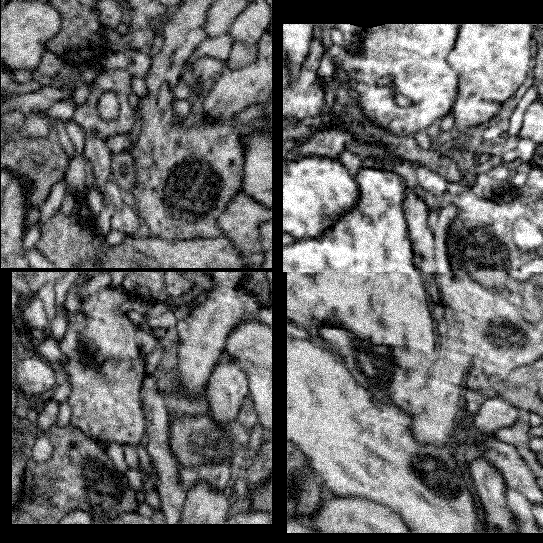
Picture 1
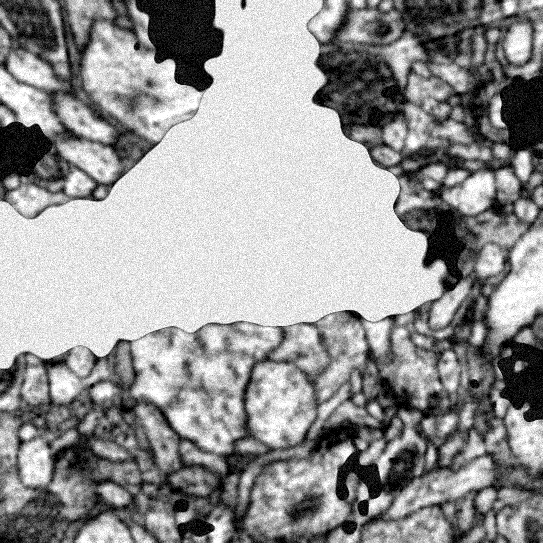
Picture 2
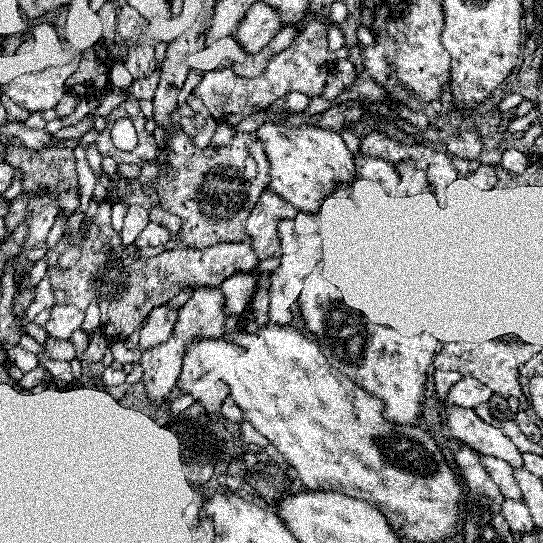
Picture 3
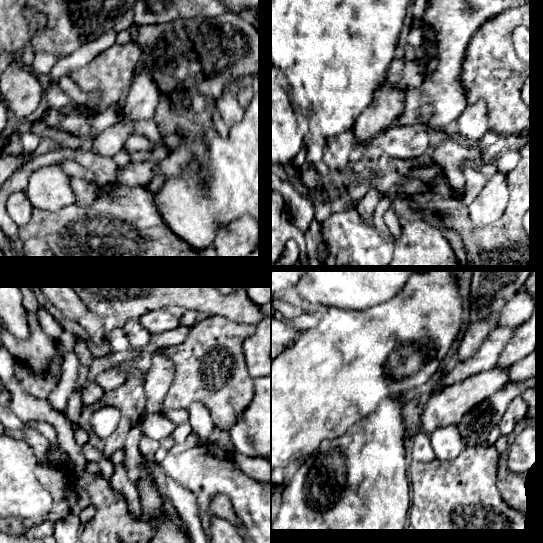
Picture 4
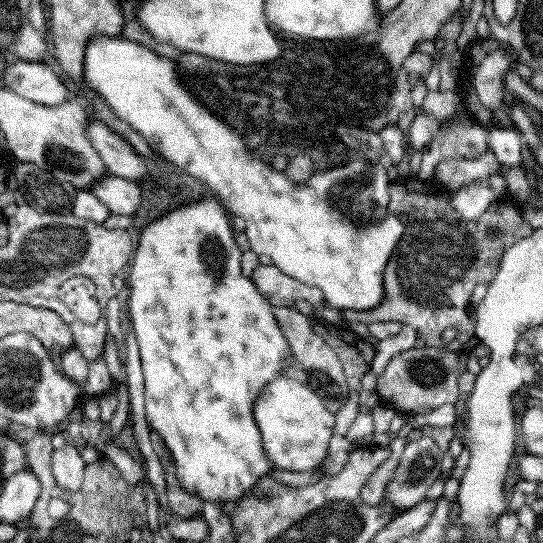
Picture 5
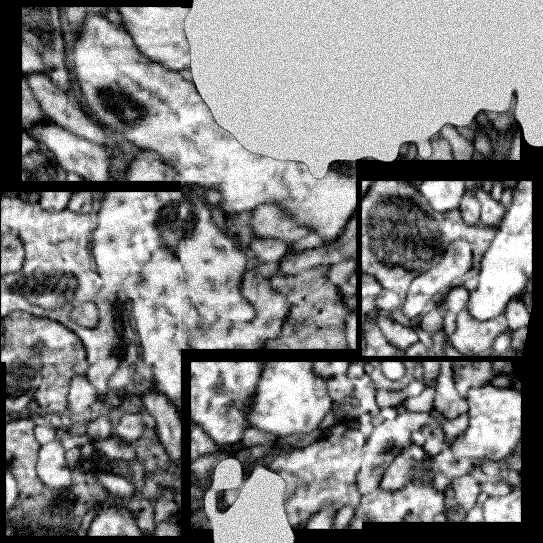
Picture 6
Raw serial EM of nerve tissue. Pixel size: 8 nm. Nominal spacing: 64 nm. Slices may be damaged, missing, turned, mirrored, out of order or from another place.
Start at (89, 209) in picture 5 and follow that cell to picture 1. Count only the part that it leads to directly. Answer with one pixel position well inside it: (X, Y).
(495, 412)

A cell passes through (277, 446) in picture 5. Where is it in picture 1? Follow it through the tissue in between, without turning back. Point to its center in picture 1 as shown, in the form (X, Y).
(304, 194)

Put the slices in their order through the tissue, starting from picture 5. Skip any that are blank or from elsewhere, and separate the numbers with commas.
5, 2, 6, 4, 3, 1

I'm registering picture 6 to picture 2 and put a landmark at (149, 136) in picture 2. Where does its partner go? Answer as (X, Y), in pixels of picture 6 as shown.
(146, 143)

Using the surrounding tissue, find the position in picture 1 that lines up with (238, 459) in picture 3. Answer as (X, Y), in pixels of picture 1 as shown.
(254, 462)

